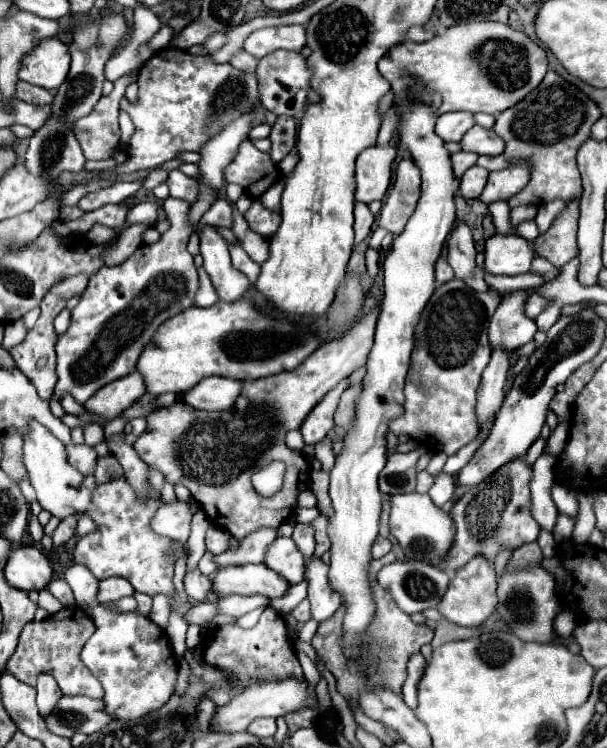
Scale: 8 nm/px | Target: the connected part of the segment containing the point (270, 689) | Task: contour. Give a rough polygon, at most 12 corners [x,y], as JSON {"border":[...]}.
{"border":[[307,678],[267,680],[217,710],[213,730],[241,732],[261,716],[319,710]]}

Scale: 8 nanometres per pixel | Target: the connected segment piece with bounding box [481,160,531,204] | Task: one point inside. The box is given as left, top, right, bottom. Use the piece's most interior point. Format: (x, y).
(505, 183)

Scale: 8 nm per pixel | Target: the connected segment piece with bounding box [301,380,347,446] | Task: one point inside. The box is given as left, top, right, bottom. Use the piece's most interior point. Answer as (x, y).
(320, 419)

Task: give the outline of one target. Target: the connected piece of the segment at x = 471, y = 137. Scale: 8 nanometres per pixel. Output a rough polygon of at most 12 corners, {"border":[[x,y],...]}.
{"border":[[477,124],[467,130],[461,148],[495,156],[505,148],[495,130]]}

